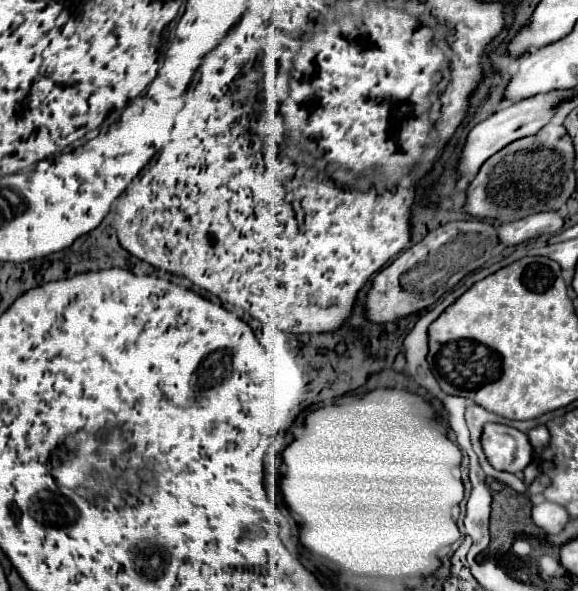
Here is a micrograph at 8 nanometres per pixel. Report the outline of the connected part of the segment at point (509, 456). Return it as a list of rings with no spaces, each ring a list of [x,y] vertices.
[[[486,424],[482,432],[482,448],[496,470],[520,472],[532,462],[528,436],[512,426]]]

